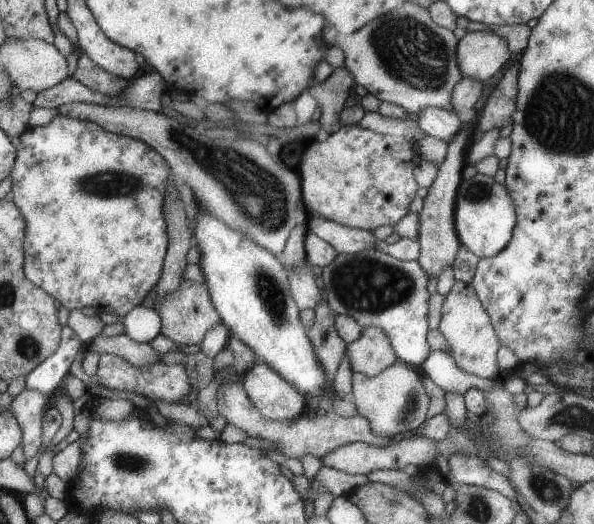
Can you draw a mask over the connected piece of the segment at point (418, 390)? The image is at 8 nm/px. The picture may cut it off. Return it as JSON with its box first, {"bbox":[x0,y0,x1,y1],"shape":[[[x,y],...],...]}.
{"bbox":[350,362,429,438],"shape":[[[397,362],[397,365],[392,365],[371,378],[355,372],[350,399],[356,406],[358,415],[370,421],[372,432],[376,436],[393,438],[397,433],[411,433],[428,419],[429,394],[422,377],[405,363]]]}

